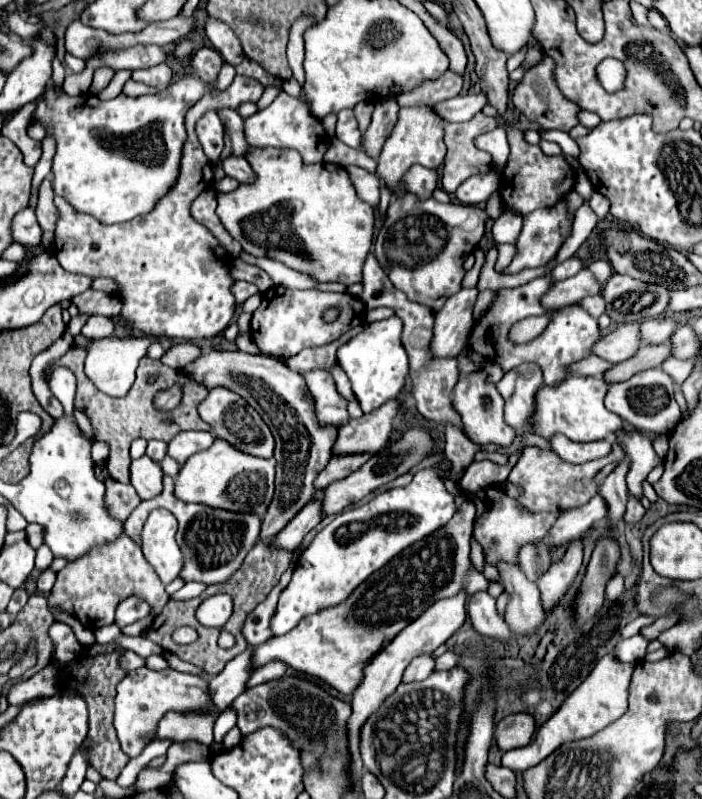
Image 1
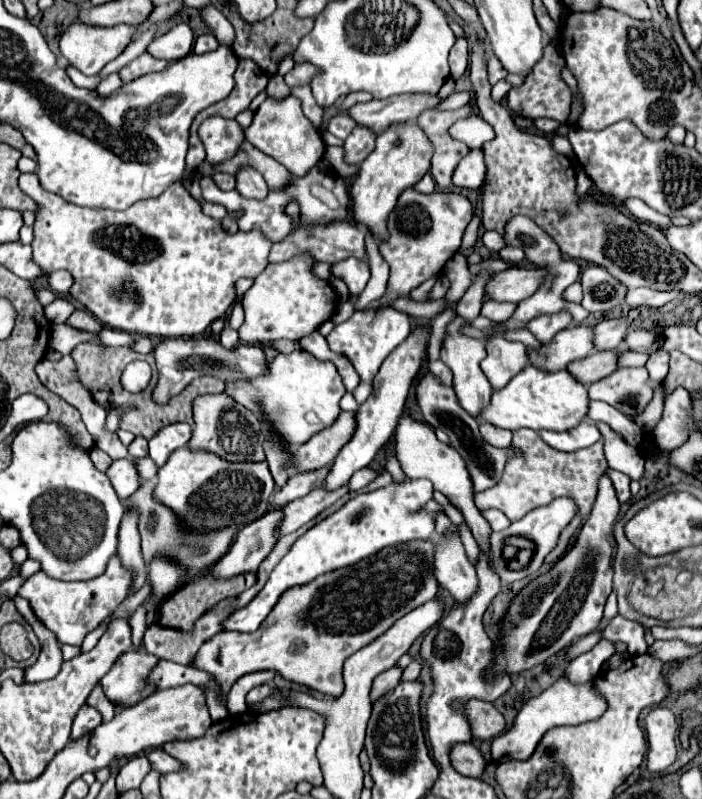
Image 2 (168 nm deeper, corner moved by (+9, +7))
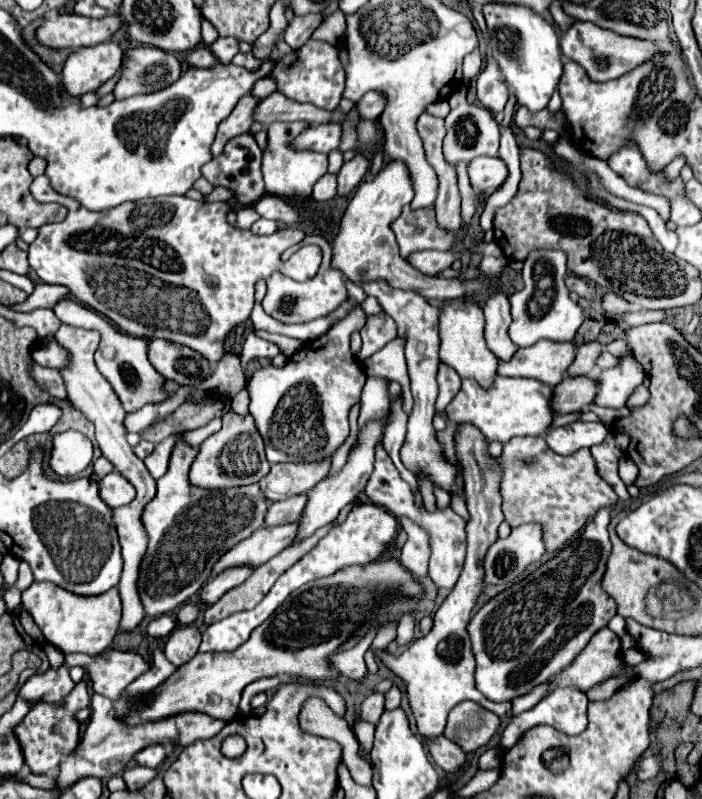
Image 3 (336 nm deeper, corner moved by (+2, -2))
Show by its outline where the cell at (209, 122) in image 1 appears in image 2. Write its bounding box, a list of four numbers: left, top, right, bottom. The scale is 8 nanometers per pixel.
[199,118,245,164]

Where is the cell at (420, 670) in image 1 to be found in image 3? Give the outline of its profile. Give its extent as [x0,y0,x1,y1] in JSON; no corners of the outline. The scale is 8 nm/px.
[360,693,386,723]

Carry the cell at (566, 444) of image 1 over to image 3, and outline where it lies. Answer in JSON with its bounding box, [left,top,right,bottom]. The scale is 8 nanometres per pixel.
[546,421,606,455]

